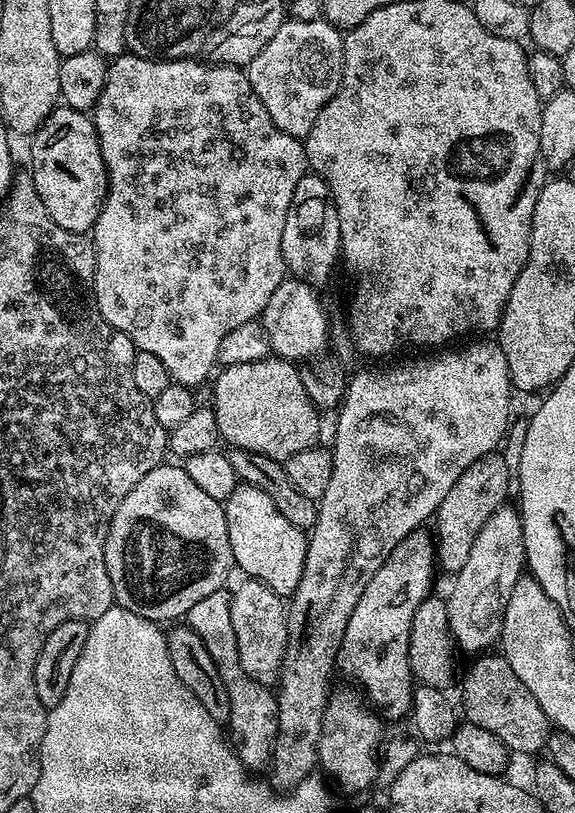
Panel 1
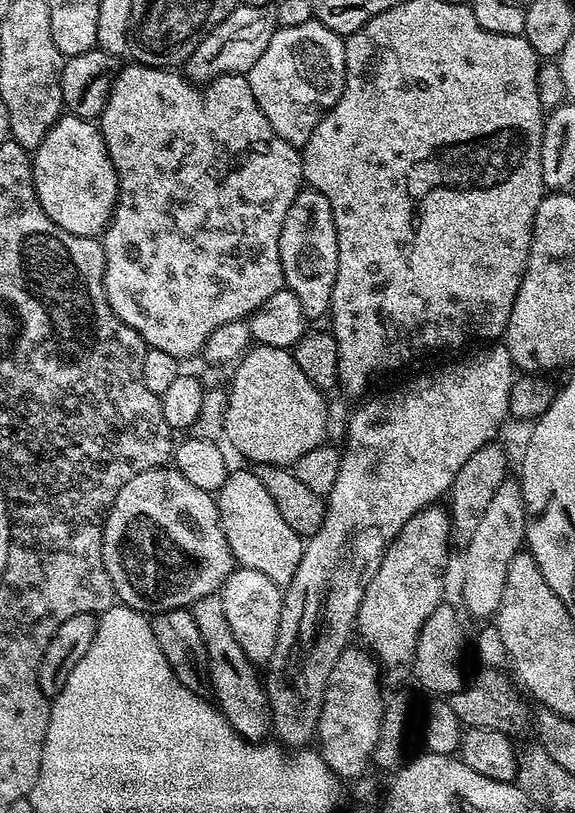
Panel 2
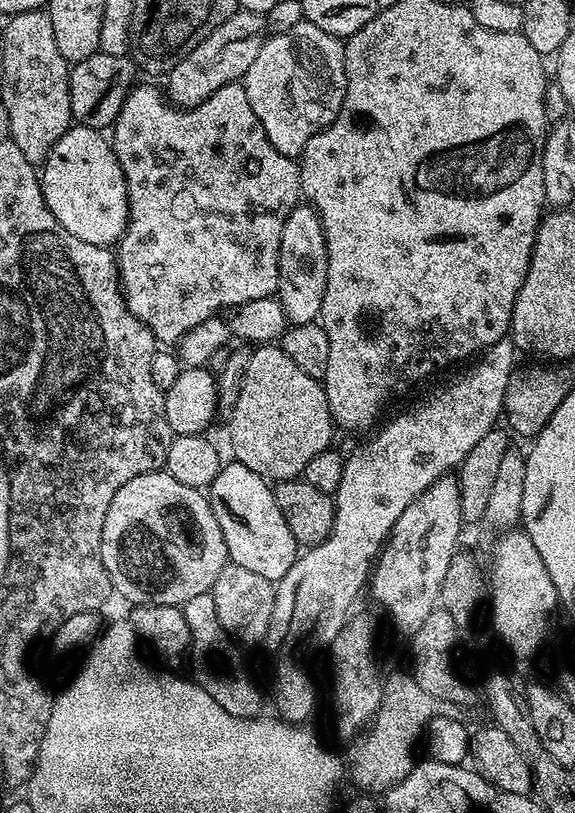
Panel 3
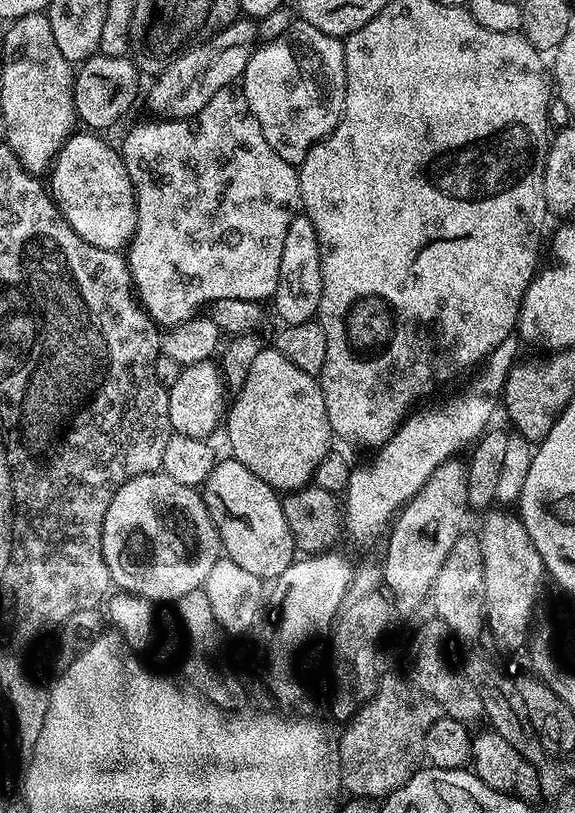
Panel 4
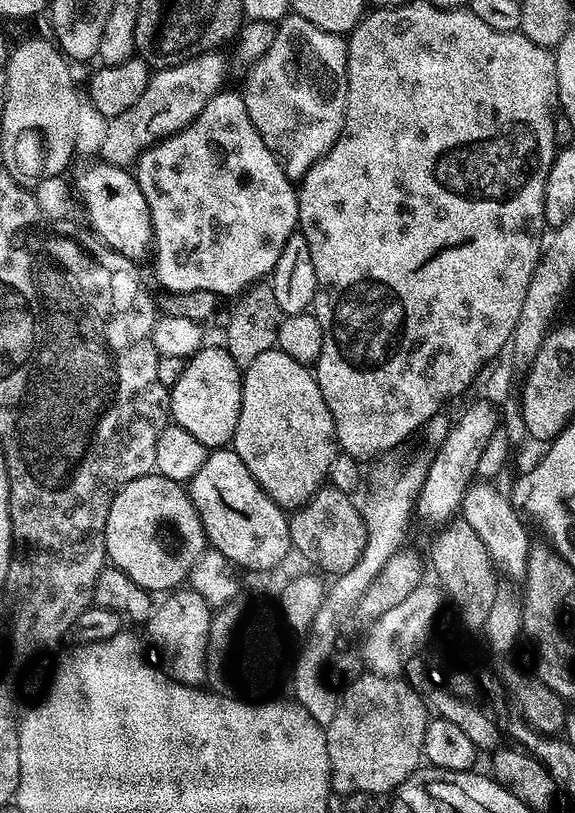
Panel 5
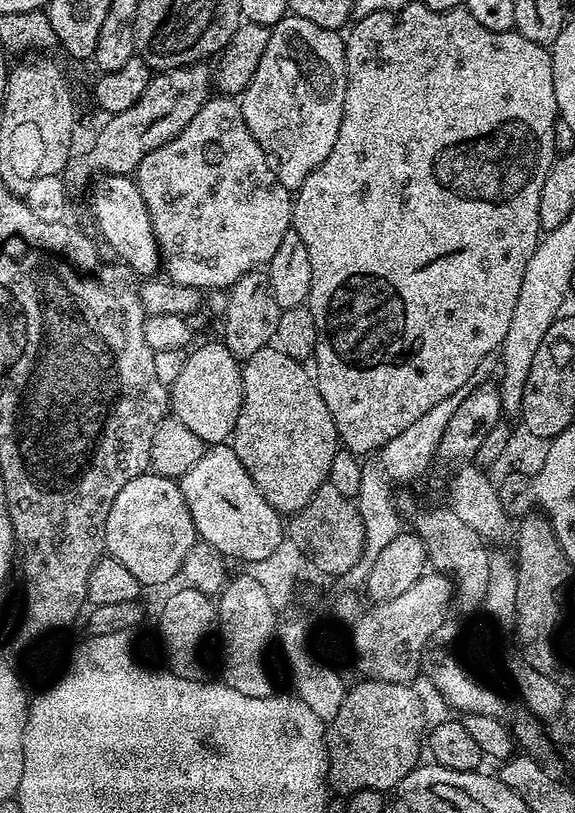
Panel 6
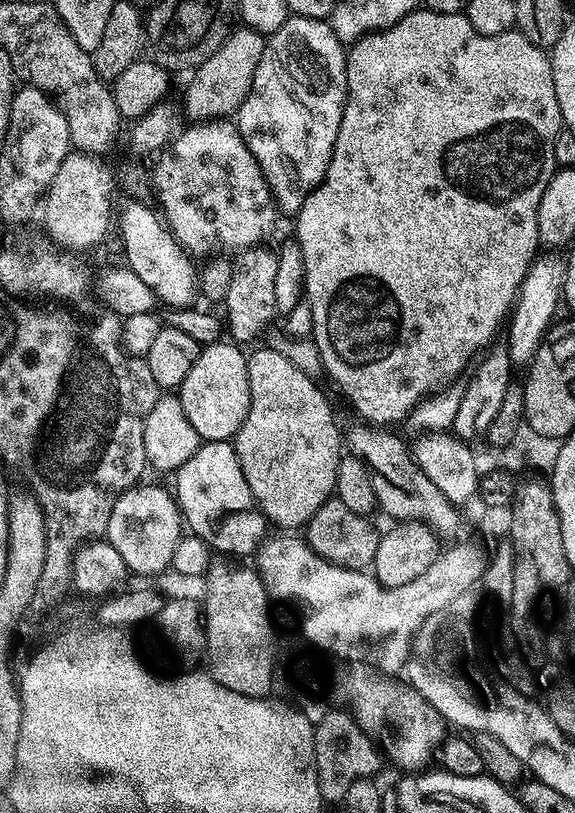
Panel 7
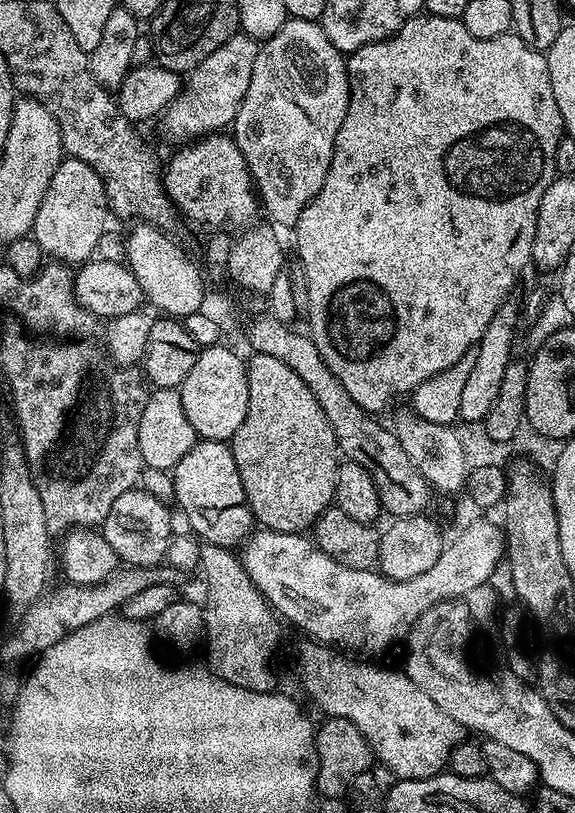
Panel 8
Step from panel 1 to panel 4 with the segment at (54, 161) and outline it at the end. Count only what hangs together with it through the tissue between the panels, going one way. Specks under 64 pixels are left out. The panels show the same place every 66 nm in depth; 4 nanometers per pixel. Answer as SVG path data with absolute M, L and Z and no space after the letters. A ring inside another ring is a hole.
M80 130L65 140L60 153L56 155L55 164L50 169L50 195L60 213L66 218L66 222L83 240L90 242L90 246L114 252L123 249L136 233L136 191L130 182L123 155L117 149L115 152L106 141L99 140L96 136L99 135L88 130Z

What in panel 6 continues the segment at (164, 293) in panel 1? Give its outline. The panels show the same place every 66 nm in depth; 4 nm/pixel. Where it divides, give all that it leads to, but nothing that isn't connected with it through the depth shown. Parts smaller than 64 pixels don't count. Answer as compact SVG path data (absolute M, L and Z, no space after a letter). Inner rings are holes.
M216 94L205 100L204 105L198 110L198 114L194 114L192 121L173 140L150 150L150 154L146 154L146 158L142 158L142 162L135 170L134 179L148 207L156 243L160 245L160 255L166 265L167 279L171 280L173 284L201 290L231 289L232 285L239 282L247 272L254 272L261 266L267 266L274 258L274 250L278 250L282 238L286 238L286 234L292 228L293 193L286 186L282 186L282 182L278 182L272 161L262 150L262 146L258 146L254 134L250 134L250 130L246 126L246 118L242 118L239 103L228 94Z

